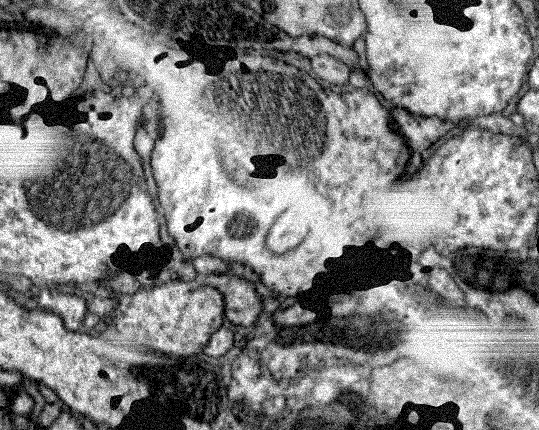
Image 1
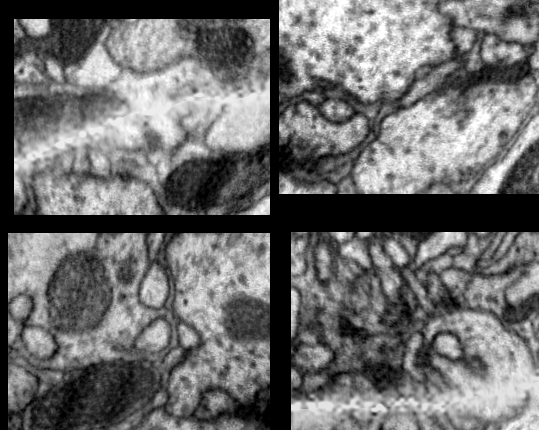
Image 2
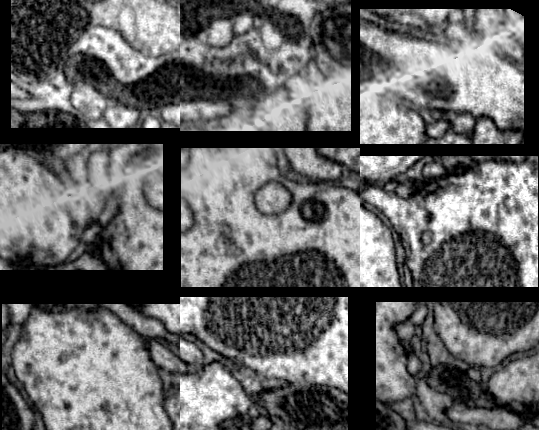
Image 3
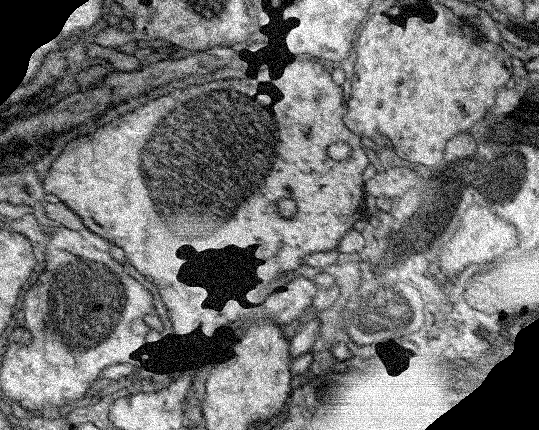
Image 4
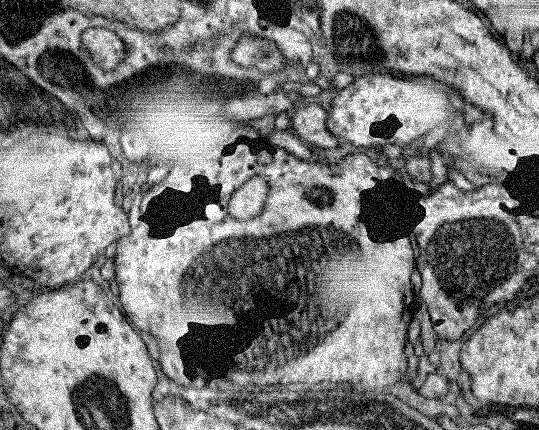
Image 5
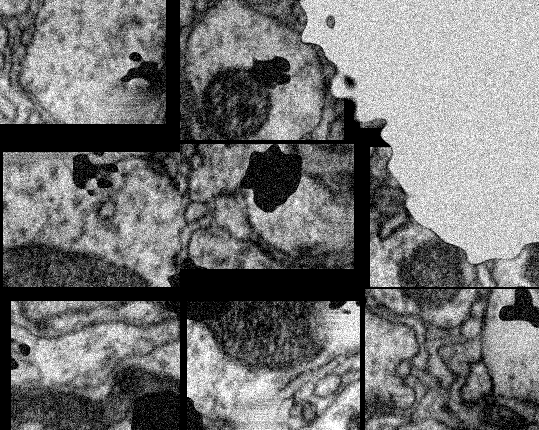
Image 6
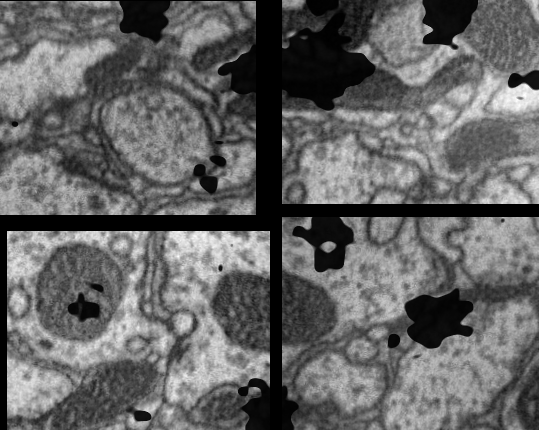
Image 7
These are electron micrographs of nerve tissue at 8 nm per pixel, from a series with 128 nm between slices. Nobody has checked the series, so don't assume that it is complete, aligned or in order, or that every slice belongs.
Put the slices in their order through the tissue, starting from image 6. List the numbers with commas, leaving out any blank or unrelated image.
6, 4, 5, 1, 3, 7, 2

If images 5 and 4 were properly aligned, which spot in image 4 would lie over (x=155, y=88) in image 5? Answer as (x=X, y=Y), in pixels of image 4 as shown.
(x=427, y=232)

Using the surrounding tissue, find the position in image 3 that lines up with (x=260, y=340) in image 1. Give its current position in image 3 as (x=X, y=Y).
(x=268, y=85)

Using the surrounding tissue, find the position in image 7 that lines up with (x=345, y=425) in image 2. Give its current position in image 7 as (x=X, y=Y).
(x=51, y=197)

